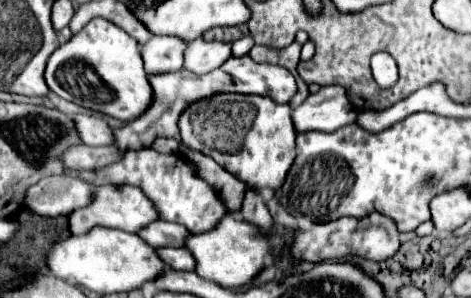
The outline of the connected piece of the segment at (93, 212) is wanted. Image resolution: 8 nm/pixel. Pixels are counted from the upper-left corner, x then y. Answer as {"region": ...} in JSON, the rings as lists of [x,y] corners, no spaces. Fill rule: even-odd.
{"region":[[[102,185],[102,187],[94,187],[94,195],[92,195],[92,203],[80,209],[74,209],[68,215],[68,227],[72,235],[82,235],[84,231],[88,231],[94,225],[102,225],[102,227],[114,227],[114,229],[122,229],[128,233],[136,233],[140,227],[148,225],[150,221],[156,221],[156,209],[152,207],[152,203],[146,199],[146,195],[132,185],[124,185],[124,187],[116,187],[116,185]]]}

